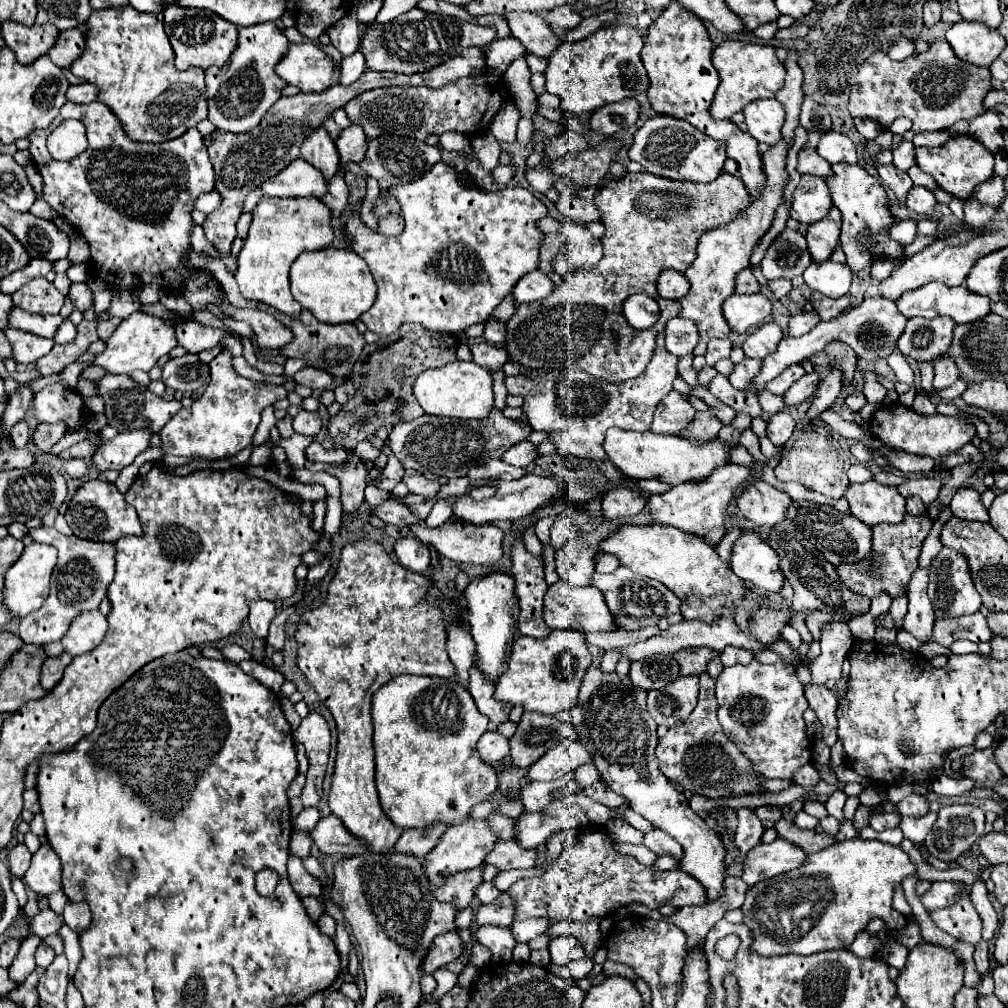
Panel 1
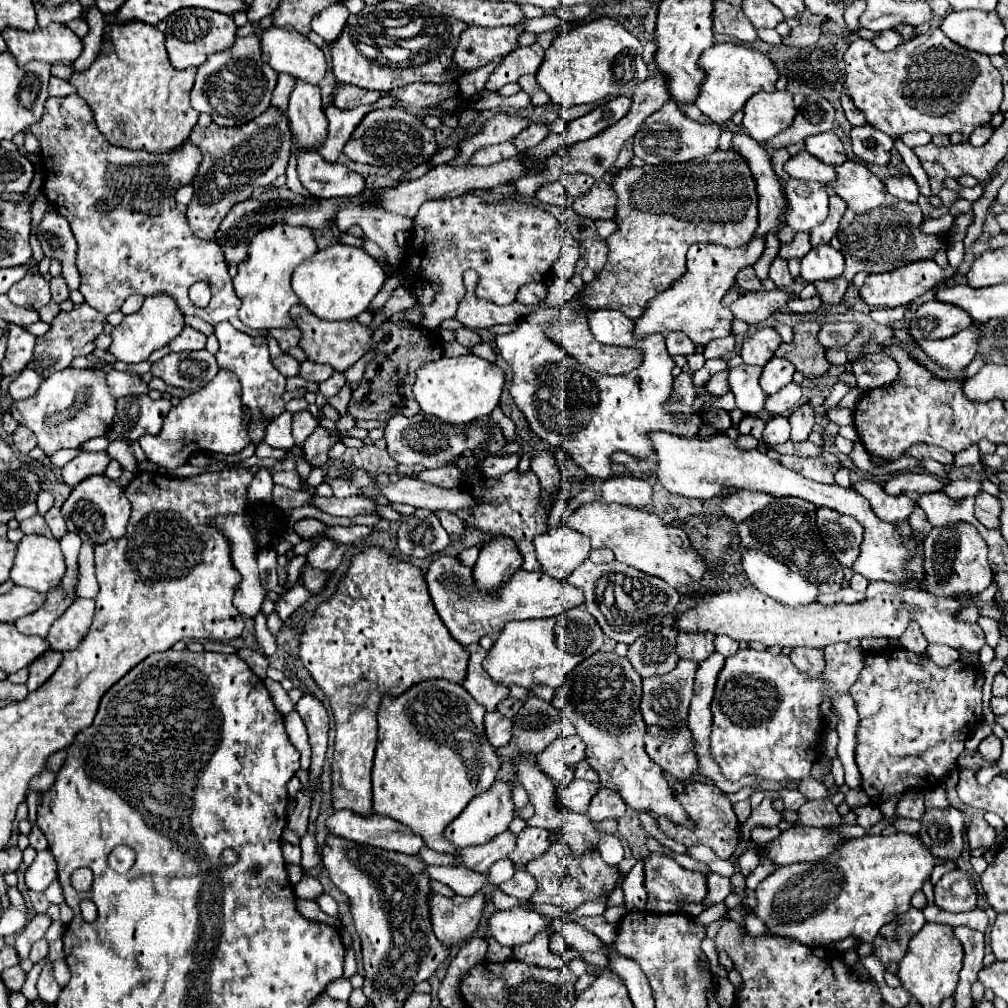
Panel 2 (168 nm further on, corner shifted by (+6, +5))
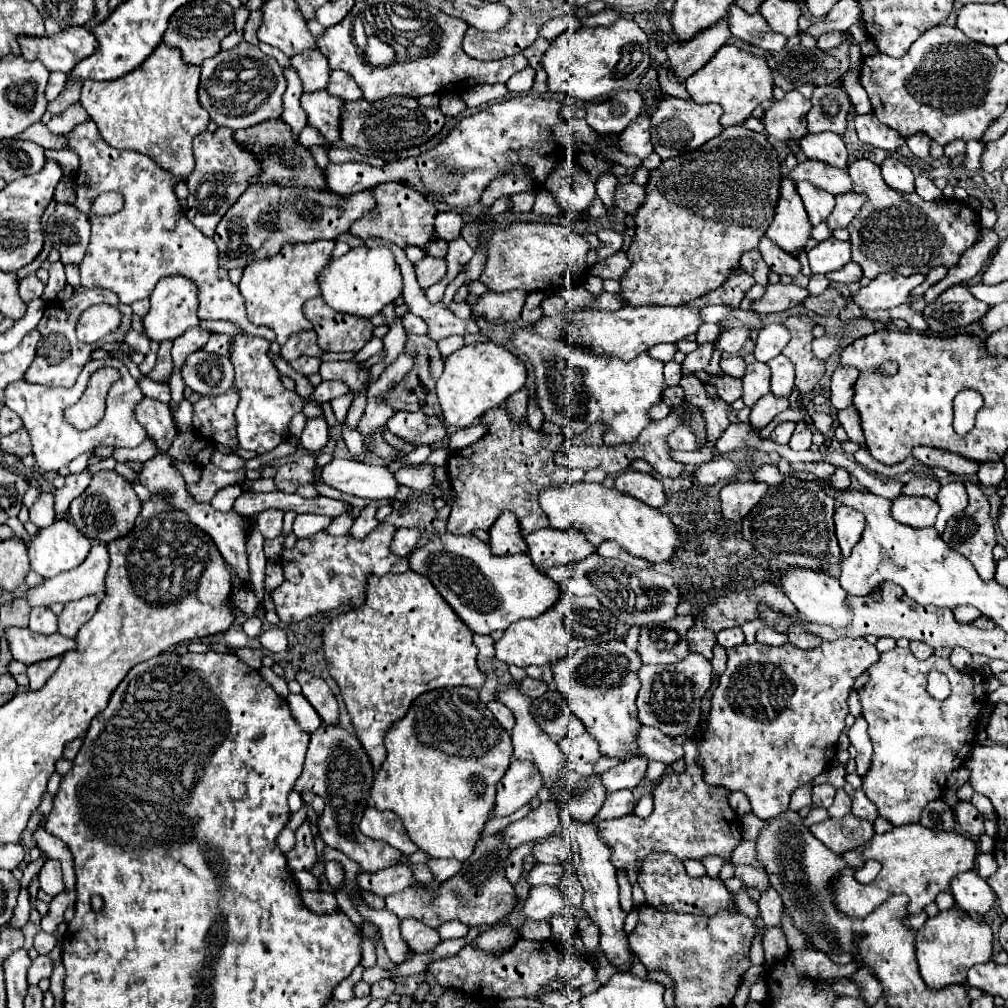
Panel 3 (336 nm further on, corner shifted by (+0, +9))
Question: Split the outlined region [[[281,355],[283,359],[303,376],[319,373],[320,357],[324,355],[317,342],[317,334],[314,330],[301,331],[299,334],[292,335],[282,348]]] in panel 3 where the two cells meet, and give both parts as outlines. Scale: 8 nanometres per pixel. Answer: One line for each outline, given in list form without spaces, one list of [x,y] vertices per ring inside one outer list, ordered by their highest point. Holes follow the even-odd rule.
[[[307,330],[292,335],[282,346],[281,355],[284,360],[291,362],[303,356],[320,358],[324,355],[324,350],[319,347],[314,330]]]
[[[303,356],[292,360],[289,364],[294,371],[300,373],[300,375],[309,376],[313,375],[313,373],[319,373],[320,364],[323,362],[320,360],[321,359],[317,357]]]

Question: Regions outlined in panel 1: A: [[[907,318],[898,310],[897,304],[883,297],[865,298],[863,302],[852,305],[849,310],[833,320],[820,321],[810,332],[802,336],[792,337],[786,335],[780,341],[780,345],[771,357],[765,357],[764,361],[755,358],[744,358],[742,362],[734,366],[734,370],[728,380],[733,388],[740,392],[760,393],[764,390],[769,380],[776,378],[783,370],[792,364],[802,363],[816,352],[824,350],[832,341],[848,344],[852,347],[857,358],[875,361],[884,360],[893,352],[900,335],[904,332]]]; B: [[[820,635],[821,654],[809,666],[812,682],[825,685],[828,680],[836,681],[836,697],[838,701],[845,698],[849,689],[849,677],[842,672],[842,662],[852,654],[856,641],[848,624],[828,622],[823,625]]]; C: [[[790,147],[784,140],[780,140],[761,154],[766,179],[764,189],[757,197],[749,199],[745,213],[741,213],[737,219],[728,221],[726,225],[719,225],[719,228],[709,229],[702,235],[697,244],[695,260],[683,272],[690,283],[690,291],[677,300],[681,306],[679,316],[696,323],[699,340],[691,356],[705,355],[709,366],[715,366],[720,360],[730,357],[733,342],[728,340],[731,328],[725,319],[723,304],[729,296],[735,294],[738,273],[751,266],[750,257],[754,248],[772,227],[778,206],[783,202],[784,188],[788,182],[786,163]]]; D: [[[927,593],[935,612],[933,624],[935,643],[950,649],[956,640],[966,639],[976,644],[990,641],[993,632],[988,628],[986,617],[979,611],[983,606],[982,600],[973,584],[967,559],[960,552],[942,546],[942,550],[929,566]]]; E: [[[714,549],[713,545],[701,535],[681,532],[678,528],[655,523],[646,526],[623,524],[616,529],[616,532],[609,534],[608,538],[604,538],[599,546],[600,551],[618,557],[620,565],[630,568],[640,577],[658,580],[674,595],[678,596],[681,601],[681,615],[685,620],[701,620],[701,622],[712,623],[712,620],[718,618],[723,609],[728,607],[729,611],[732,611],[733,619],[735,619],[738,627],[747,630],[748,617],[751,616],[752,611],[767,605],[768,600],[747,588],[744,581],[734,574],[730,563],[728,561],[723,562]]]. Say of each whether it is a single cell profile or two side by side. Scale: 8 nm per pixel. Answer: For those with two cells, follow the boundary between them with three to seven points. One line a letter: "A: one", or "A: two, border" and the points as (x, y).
A: two, border (763, 361), (759, 372), (752, 381), (750, 387), (752, 390)
B: one
C: two, border (727, 337), (713, 337), (707, 343), (705, 354)
D: two, border (978, 611), (956, 616), (935, 619)
E: one

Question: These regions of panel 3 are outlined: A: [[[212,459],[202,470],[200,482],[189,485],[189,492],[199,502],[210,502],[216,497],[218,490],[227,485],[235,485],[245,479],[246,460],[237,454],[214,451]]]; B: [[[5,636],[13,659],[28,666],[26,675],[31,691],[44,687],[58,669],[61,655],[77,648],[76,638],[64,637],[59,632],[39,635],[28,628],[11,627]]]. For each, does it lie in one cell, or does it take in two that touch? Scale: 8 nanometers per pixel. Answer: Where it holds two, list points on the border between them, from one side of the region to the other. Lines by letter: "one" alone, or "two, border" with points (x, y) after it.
A: two, border (210, 462), (225, 470), (244, 468)
B: two, border (60, 656), (52, 656), (32, 662), (28, 666)

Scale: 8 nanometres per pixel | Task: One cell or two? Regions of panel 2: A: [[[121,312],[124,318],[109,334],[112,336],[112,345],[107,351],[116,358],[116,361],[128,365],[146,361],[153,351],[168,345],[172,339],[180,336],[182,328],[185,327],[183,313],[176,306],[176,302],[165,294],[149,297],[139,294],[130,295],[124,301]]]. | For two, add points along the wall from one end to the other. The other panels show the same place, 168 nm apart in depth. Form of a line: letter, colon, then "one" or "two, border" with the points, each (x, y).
A: two, border (146, 297), (138, 310), (124, 316)

